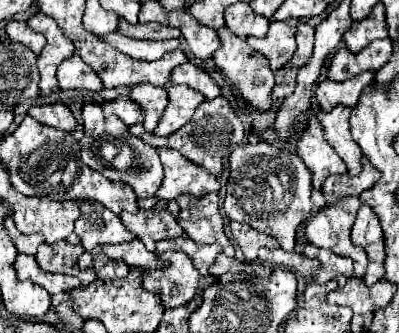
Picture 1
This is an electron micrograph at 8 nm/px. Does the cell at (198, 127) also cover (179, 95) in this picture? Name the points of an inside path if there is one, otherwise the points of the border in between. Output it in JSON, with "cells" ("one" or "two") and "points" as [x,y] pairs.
{"cells":"two","points":[[154,132],[159,136],[170,136],[172,133],[177,133],[178,129],[181,129],[192,120],[196,109],[207,100]]}

